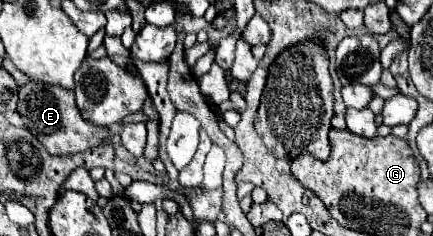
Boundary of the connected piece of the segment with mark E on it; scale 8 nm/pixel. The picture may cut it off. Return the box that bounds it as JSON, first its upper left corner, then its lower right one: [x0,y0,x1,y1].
[17,81,111,155]

